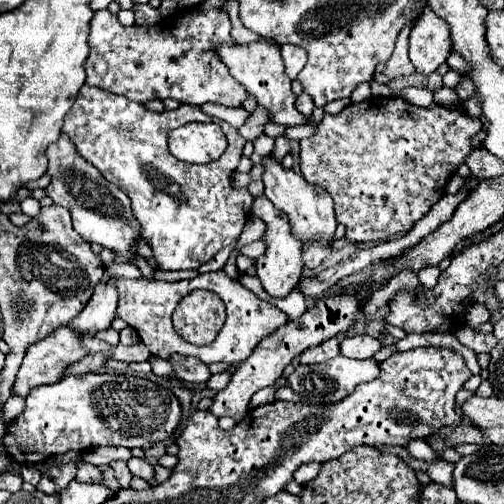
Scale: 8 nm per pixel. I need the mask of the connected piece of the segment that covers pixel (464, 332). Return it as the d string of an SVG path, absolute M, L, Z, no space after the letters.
M461 327L455 337L469 349L473 349L475 353L489 353L495 345L497 345L497 339L493 333L477 333L473 331L471 327Z

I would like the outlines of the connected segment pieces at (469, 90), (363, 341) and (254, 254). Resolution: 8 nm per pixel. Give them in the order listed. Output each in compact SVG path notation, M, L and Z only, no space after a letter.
M465 75L465 77L461 77L461 81L459 81L459 85L455 87L455 91L457 91L459 99L465 101L465 99L469 99L469 97L475 95L475 85L473 85L473 81L467 79L467 75Z
M355 335L341 341L341 355L349 359L371 359L379 349L379 341L369 335Z
M261 239L259 241L253 241L253 243L249 243L249 245L245 245L245 247L239 249L241 255L247 255L251 259L257 259L259 255L263 255L263 251L265 251L265 245L263 245Z

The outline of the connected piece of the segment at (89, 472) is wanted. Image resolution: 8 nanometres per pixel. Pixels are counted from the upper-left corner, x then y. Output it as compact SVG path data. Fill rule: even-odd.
M85 461L79 463L79 471L77 471L75 479L81 481L81 483L103 483L101 469L97 469L97 467L93 467L93 465L85 463Z

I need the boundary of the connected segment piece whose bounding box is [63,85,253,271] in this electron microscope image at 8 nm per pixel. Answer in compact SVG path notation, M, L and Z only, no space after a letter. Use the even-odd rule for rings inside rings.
M83 85L65 117L63 131L73 139L77 151L131 199L133 213L141 225L139 237L149 243L159 269L197 269L239 239L253 197L247 189L237 191L231 187L231 173L239 165L245 139L229 123L205 115L197 105L153 113L127 97ZM193 121L217 123L225 133L227 151L217 161L189 165L169 153L169 131Z

